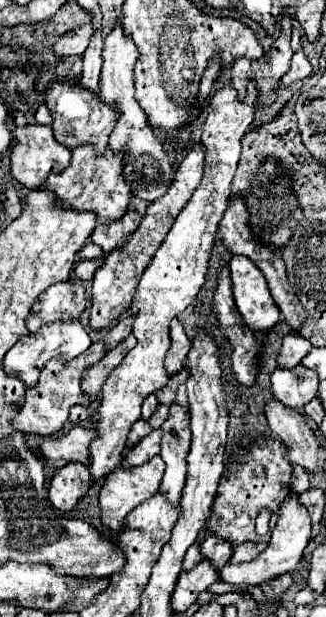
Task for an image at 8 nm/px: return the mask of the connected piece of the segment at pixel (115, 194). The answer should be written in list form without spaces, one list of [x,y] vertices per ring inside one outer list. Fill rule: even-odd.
[[[81,144],[75,150],[71,150],[71,164],[61,174],[53,174],[43,184],[45,190],[51,190],[57,194],[57,198],[67,206],[75,210],[91,210],[99,214],[103,220],[119,220],[123,212],[127,212],[127,204],[131,198],[131,184],[127,184],[123,164],[127,160],[127,150],[113,152],[109,146],[105,148],[103,156],[95,152],[91,144]]]

